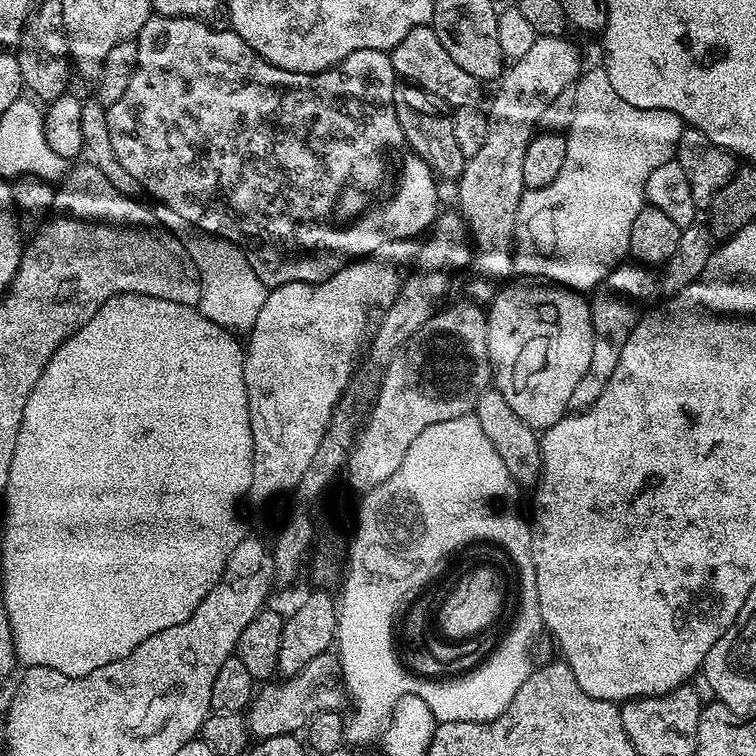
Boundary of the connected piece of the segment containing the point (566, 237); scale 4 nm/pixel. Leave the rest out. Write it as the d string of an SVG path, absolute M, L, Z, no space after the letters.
M602 66L581 75L574 95L574 120L566 131L566 162L558 178L548 188L525 191L520 202L514 268L524 276L541 276L541 281L588 294L629 255L630 226L646 207L646 178L677 155L686 125L666 108L639 108L618 98Z

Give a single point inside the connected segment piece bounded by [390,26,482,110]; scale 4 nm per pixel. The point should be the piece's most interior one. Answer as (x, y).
(419, 59)

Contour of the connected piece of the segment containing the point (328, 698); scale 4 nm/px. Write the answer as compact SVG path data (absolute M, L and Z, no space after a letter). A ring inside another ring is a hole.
M329 650L310 658L298 674L268 682L264 689L253 695L252 703L246 709L249 733L260 740L288 738L300 727L302 729L312 717L320 712L343 709L346 704L346 689L340 676L340 658L335 651ZM276 683L277 684L272 684Z

